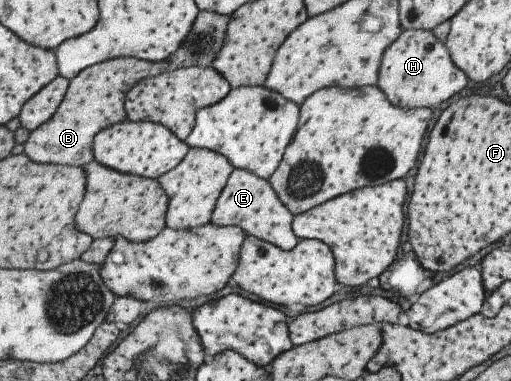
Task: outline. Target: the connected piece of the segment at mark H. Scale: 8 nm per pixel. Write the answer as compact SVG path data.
M405 29L381 55L376 84L389 104L404 109L437 108L438 104L451 98L465 88L468 78L450 59L444 43L433 36L432 31Z

